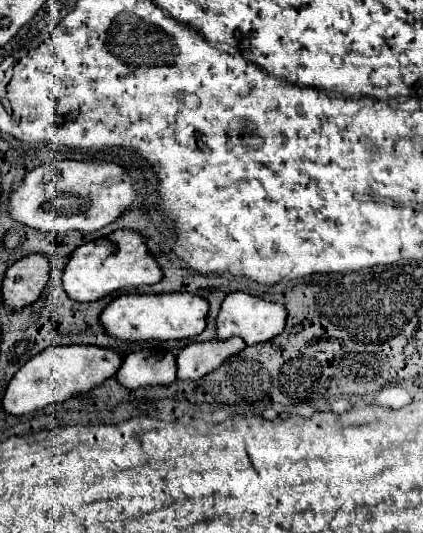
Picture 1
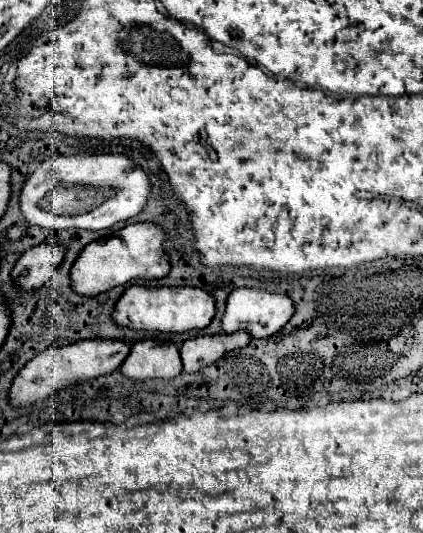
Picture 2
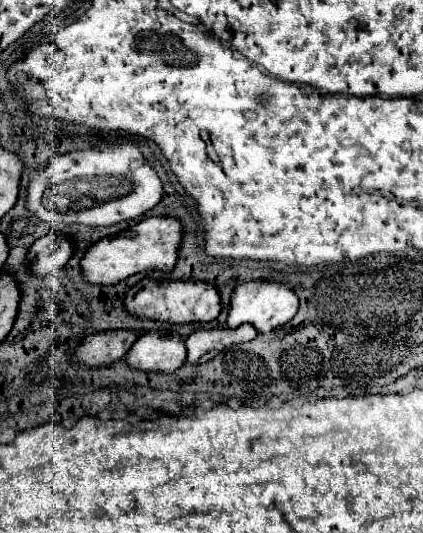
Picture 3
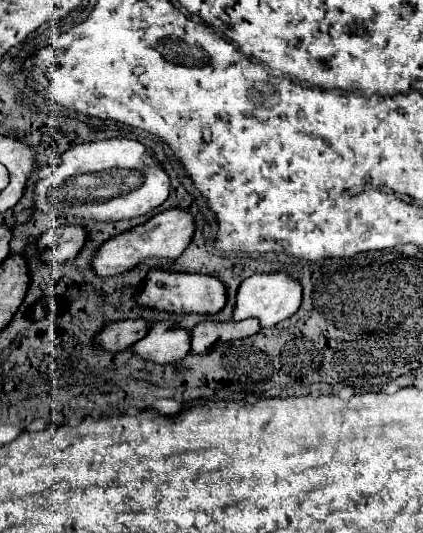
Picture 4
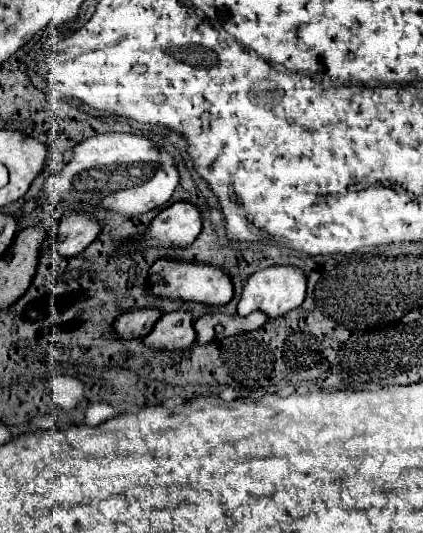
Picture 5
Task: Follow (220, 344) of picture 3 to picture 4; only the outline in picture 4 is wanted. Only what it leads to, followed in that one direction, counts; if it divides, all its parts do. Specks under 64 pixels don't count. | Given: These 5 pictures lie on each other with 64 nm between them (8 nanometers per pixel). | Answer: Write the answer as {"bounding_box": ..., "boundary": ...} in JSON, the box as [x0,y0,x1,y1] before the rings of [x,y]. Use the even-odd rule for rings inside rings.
{"bounding_box":[190,320,260,354],"boundary":[[[206,320],[196,324],[192,330],[192,342],[190,342],[190,352],[192,354],[204,354],[208,352],[216,342],[230,342],[230,340],[240,340],[254,336],[260,330],[258,320],[244,320],[244,322],[214,322]]]}

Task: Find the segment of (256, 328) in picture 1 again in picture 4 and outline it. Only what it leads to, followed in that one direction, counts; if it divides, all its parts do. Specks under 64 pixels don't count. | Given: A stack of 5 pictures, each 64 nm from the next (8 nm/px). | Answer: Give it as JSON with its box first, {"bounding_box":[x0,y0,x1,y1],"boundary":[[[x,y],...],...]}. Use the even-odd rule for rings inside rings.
{"bounding_box":[234,272,302,328],"boundary":[[[278,272],[278,274],[256,274],[246,278],[236,294],[236,308],[234,308],[234,322],[246,320],[246,318],[258,318],[260,320],[260,328],[270,328],[276,326],[278,322],[286,320],[288,316],[292,316],[302,302],[302,288],[300,284],[296,284],[294,278]]]}

